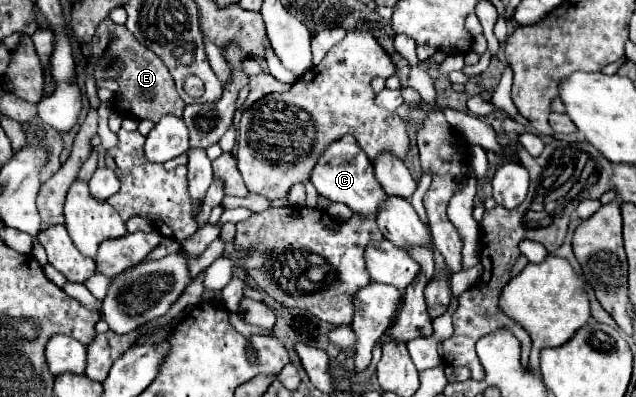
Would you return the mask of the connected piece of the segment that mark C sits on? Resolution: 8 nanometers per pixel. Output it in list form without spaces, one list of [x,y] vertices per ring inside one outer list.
[[[343,137],[341,141],[335,141],[323,155],[321,161],[313,169],[311,183],[319,191],[319,195],[327,197],[335,203],[345,203],[355,215],[359,217],[375,217],[379,207],[387,201],[385,191],[381,189],[379,181],[375,179],[373,165],[369,165],[369,159],[361,151],[361,147],[353,141],[353,137]]]

